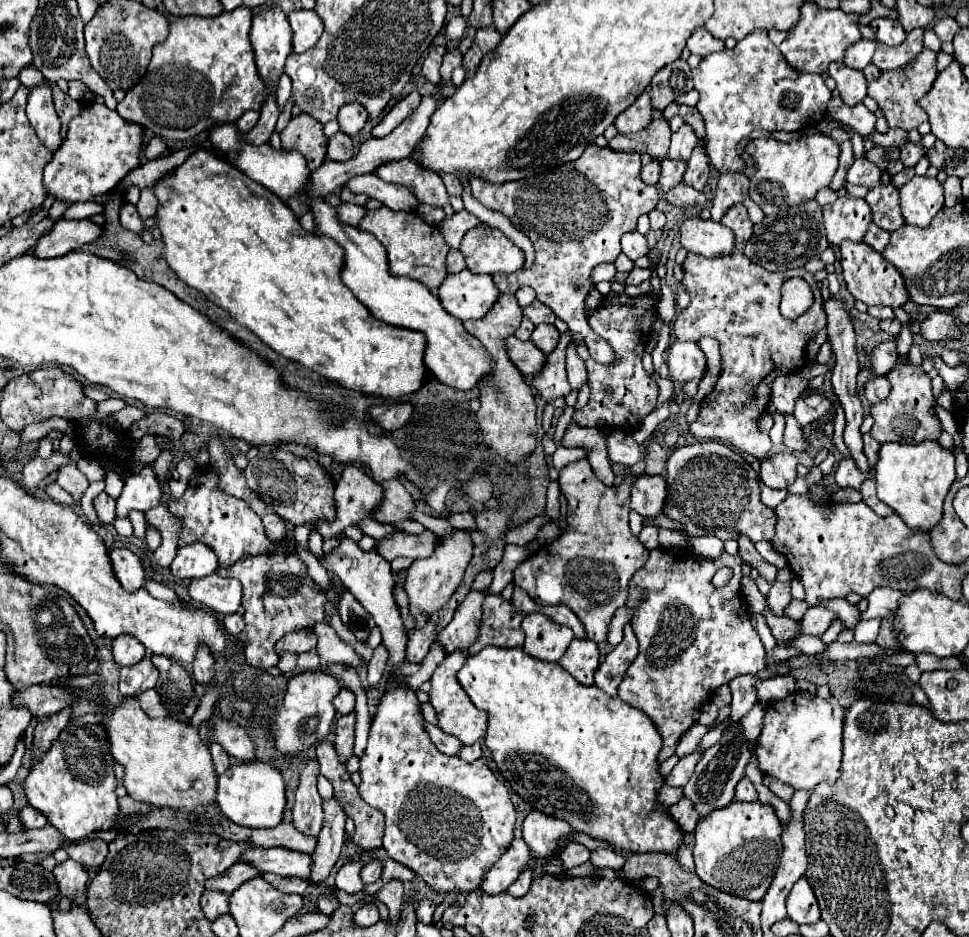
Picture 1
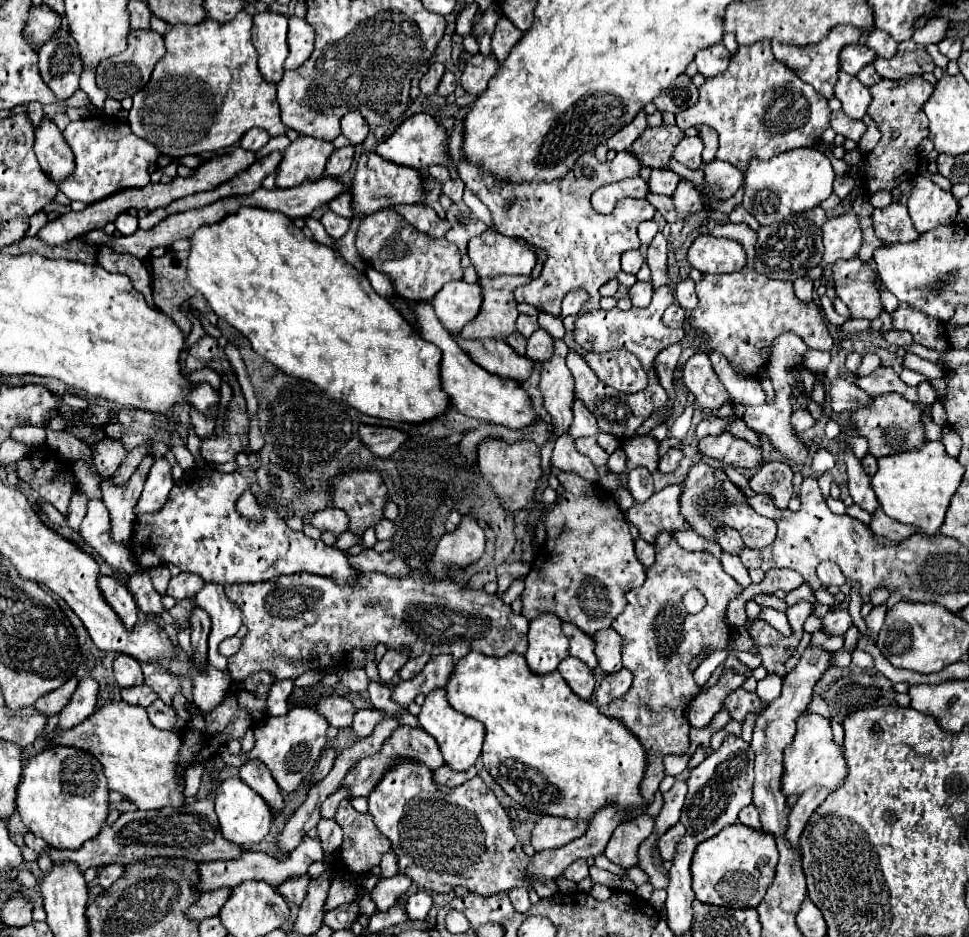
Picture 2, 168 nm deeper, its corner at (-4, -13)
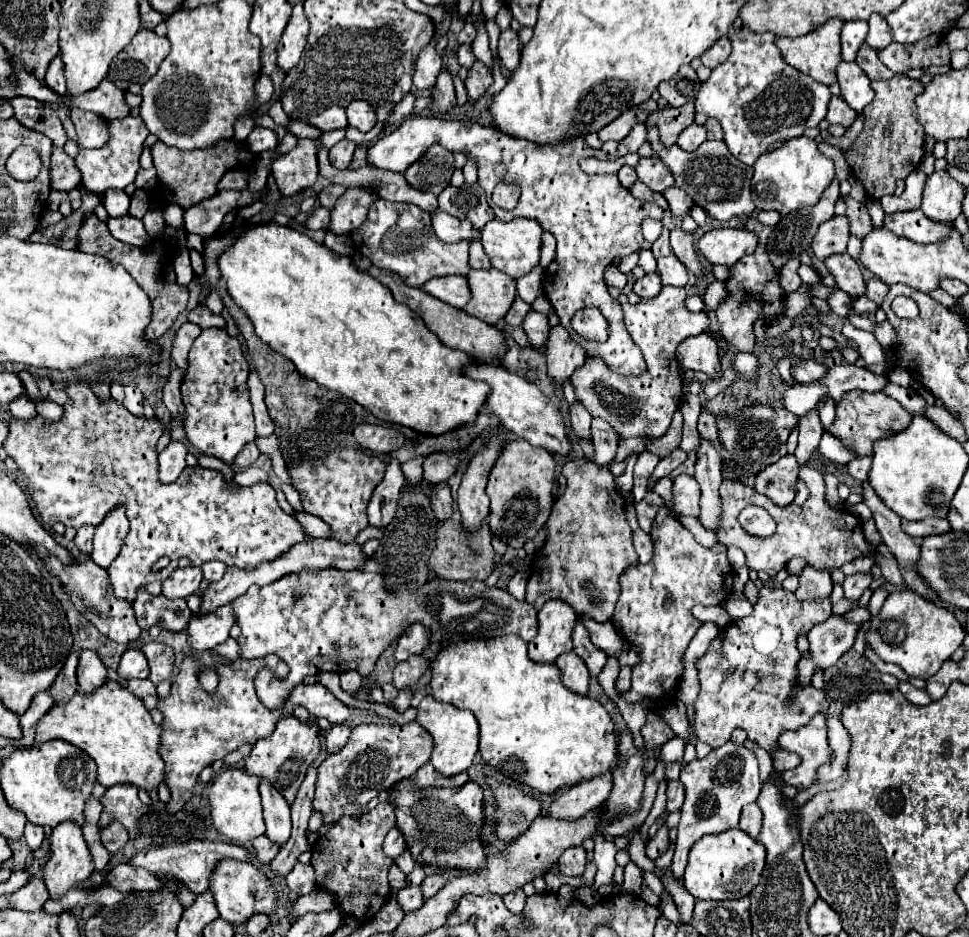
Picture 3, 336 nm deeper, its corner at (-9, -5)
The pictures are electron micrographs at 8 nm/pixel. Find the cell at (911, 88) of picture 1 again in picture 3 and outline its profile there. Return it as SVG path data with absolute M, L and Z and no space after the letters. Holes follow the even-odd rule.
M894 75L890 81L872 81L870 87L876 95L874 101L862 109L864 129L850 149L844 151L844 157L866 193L872 199L878 199L882 195L894 195L894 183L906 179L920 165L924 155L924 131L914 117L914 99L924 87L906 75ZM886 129L890 129L890 135L886 135Z

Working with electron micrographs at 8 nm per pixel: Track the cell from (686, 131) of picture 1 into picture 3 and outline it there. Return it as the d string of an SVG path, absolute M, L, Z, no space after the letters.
M692 123L690 127L686 127L680 137L678 137L678 145L684 149L684 151L694 151L698 149L702 143L706 141L706 129L704 125L696 125Z

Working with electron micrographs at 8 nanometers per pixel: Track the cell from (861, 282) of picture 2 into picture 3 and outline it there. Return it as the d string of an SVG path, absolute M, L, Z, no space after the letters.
M844 253L844 255L830 255L824 261L824 265L830 271L830 275L834 275L836 287L840 287L842 291L846 291L848 295L858 295L858 297L866 293L862 269L848 253Z

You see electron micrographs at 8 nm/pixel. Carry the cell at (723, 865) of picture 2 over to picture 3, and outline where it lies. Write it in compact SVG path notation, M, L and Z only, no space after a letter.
M730 829L720 835L706 835L690 849L682 881L684 889L694 899L740 899L760 883L764 865L766 849L762 847L762 843L758 843L750 835L742 835L740 829Z

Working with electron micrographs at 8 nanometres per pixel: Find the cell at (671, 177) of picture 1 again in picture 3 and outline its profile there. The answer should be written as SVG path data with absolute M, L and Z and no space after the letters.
M644 157L638 161L638 165L634 167L638 181L646 183L646 187L650 187L652 191L664 191L666 187L674 185L674 177L670 175L670 171L666 169L664 163L660 163L656 157Z

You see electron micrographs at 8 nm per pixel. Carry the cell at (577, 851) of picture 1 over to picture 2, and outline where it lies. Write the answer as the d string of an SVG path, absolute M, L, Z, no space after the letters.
M577 859L575 863L571 863L571 865L565 869L563 875L565 875L569 881L579 883L579 881L583 881L583 879L589 875L589 867L587 867L587 863L585 863L583 859Z

